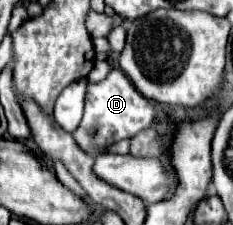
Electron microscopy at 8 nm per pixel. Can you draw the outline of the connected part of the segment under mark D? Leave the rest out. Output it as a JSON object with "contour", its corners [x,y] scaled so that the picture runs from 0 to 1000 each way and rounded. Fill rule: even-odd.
{"contour":[[[481,298],[455,351],[421,369],[369,369],[361,520],[352,520],[343,564],[318,591],[318,618],[369,680],[412,698],[438,680],[438,653],[575,609],[609,573],[644,564],[661,520],[670,520],[661,467],[627,431],[609,431],[609,413],[592,413],[575,369],[524,324],[524,307]]]}

